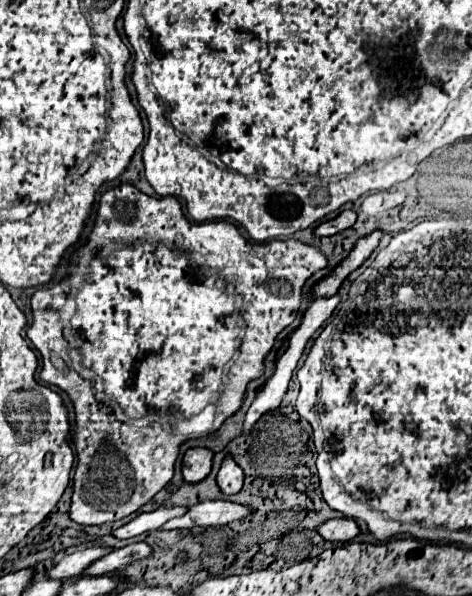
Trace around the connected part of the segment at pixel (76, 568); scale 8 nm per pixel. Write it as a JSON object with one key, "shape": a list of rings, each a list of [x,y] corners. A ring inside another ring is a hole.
{"shape":[[[87,547],[83,551],[75,551],[71,555],[67,555],[65,559],[61,559],[61,563],[49,571],[51,579],[69,579],[75,577],[79,573],[83,573],[91,563],[95,563],[97,559],[109,555],[113,551],[113,547]]]}

